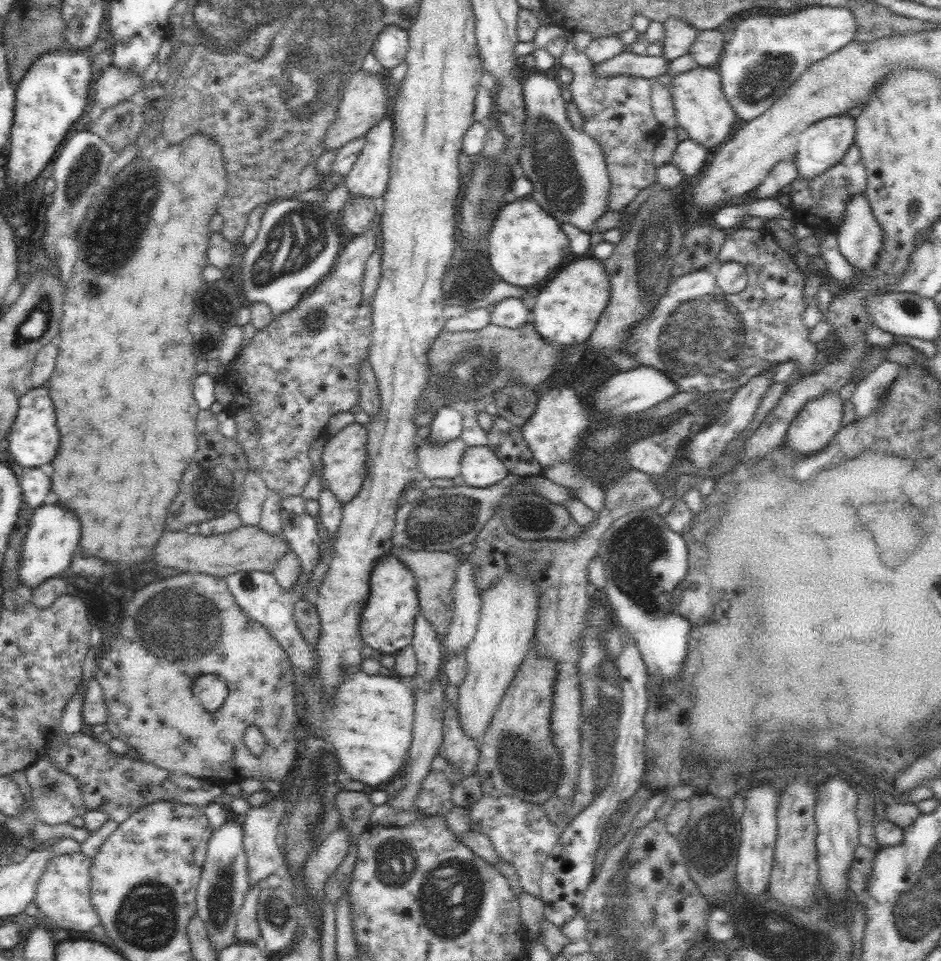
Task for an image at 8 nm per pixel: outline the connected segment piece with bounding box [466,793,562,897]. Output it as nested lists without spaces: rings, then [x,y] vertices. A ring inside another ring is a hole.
[[[484,793],[478,802],[466,807],[466,816],[470,824],[480,826],[480,831],[488,836],[502,861],[507,861],[516,869],[523,892],[540,897],[544,864],[562,834],[560,825],[548,819],[544,806],[527,802],[518,795],[492,797]]]

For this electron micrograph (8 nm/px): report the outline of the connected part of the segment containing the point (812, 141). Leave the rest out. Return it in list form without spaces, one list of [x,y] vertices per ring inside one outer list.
[[[848,114],[828,117],[812,123],[798,138],[796,166],[799,178],[814,178],[827,168],[838,164],[854,143],[856,120]]]

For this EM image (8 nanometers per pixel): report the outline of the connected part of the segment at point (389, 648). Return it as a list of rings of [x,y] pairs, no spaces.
[[[394,554],[378,558],[370,574],[370,596],[360,620],[364,644],[382,655],[397,653],[413,641],[415,616],[419,612],[418,586],[412,570]]]

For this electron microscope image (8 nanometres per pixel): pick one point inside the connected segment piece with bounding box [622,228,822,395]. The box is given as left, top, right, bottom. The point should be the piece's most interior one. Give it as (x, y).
(705, 340)

